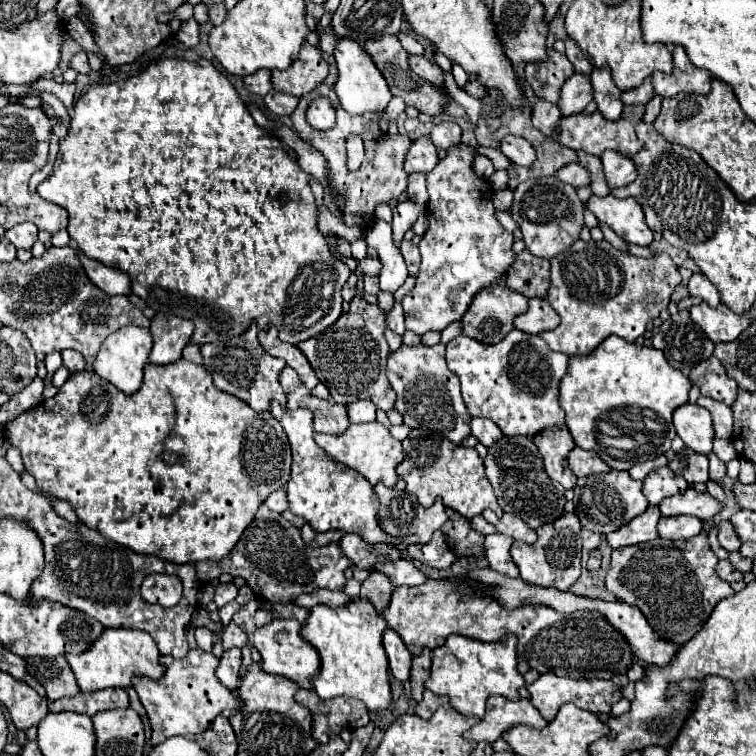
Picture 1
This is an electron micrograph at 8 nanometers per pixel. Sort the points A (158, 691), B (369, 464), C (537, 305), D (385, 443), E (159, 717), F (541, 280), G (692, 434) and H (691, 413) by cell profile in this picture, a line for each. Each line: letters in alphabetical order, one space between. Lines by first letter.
A E
B D
C
F
G H

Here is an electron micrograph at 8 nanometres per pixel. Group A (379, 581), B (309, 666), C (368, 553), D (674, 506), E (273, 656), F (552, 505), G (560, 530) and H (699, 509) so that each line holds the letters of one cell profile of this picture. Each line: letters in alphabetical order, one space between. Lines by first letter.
A
B E
C
D H
F
G

